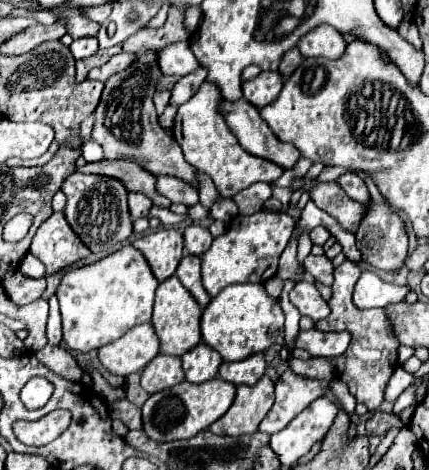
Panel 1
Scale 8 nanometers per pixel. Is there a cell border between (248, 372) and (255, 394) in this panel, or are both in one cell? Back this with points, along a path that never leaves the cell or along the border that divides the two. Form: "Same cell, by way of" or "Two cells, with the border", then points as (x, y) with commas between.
Two cells, with the border (236, 386), (242, 384), (255, 385), (265, 374)

